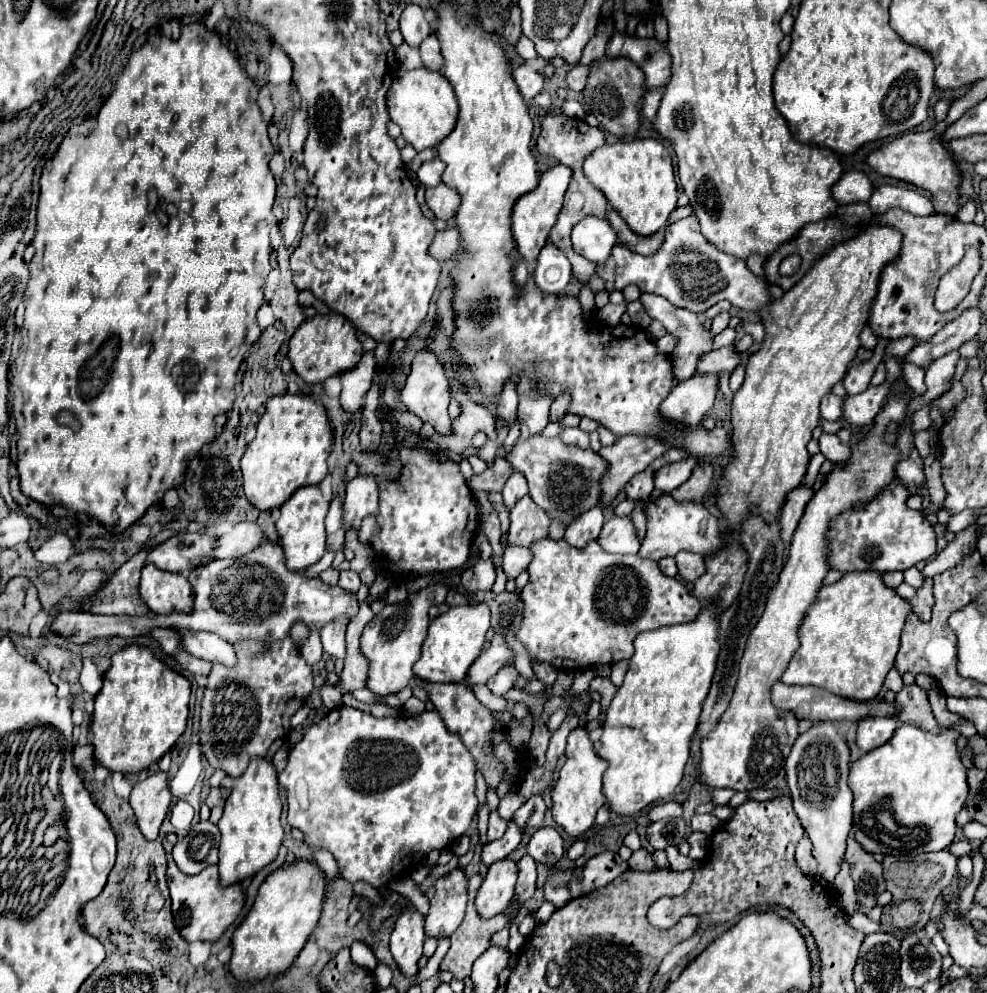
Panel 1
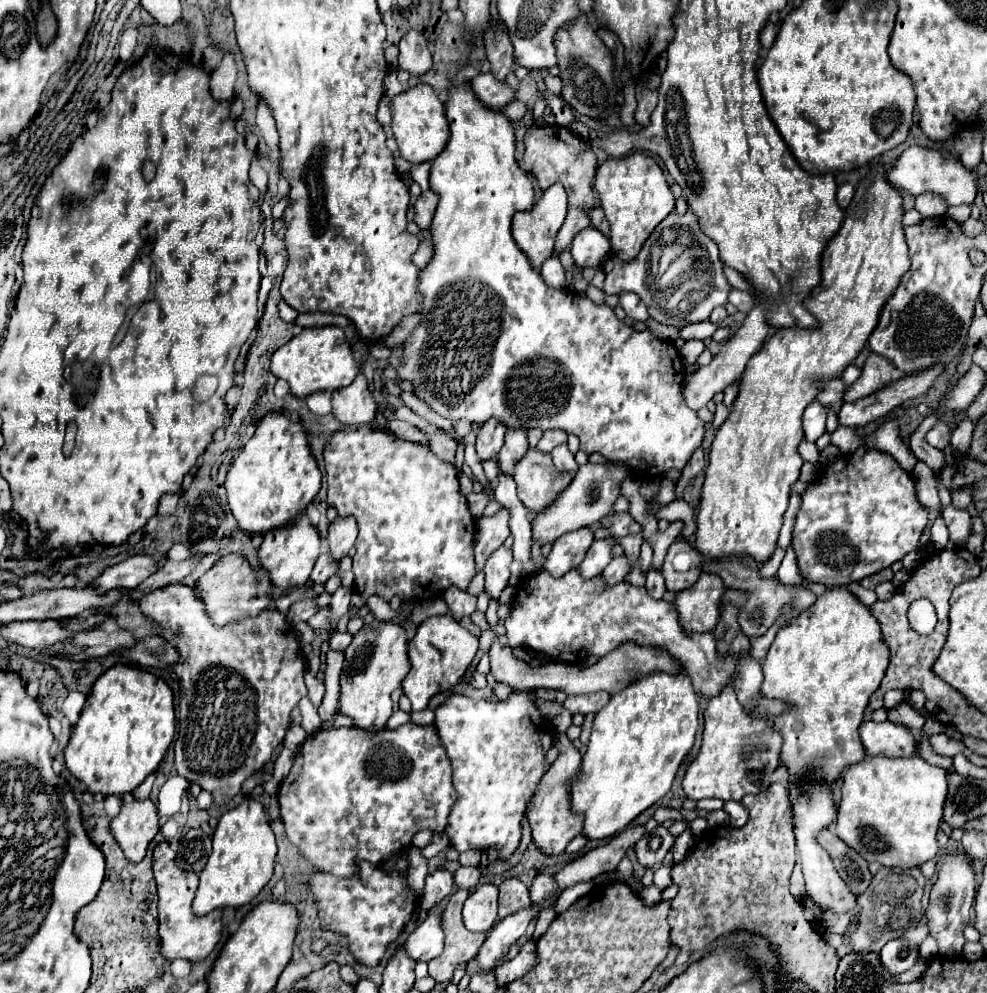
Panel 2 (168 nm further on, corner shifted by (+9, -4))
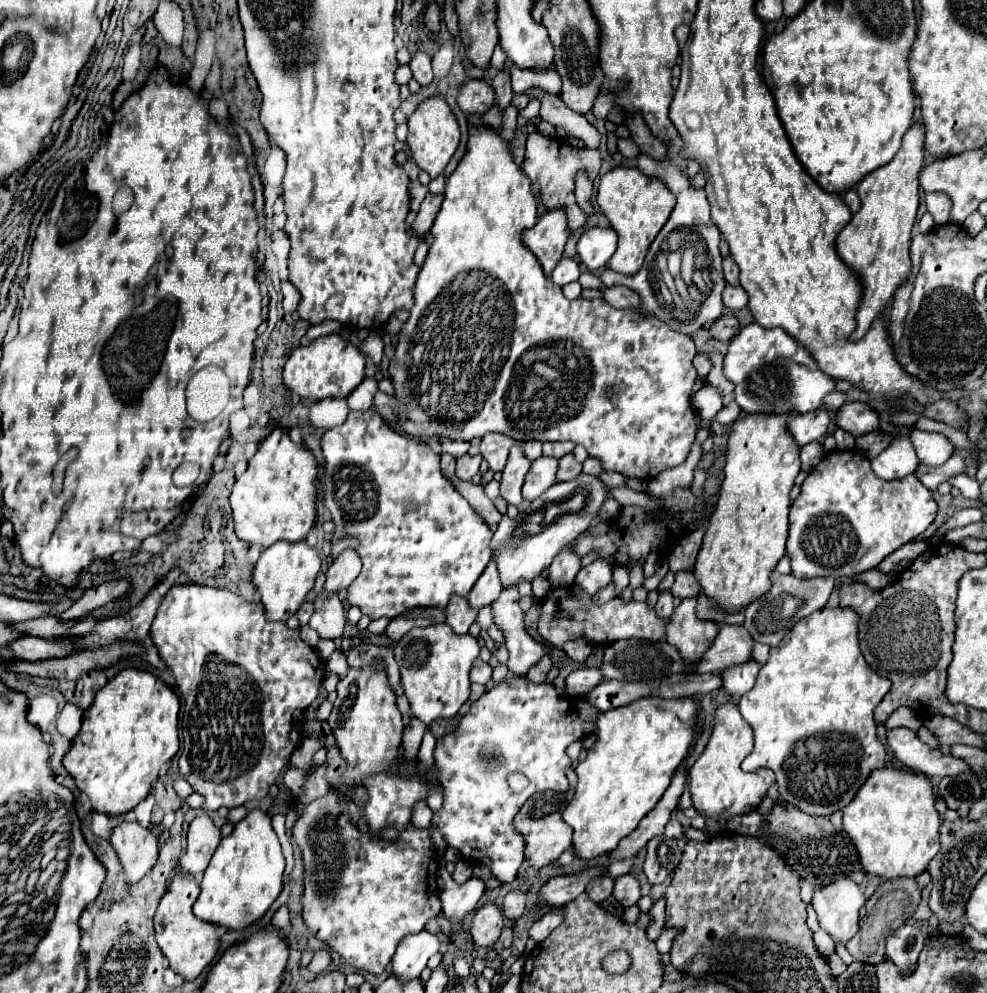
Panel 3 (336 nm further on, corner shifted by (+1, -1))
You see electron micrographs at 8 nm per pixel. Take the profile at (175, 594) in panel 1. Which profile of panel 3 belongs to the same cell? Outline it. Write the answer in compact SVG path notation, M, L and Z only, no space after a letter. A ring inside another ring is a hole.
M195 583L173 585L167 591L153 619L151 639L161 659L171 667L177 687L183 693L181 697L185 699L179 771L185 779L189 777L193 791L205 797L203 809L231 809L249 799L265 797L301 741L301 715L319 693L325 667L317 651L301 641L299 629L269 621L261 603L249 603L231 591Z

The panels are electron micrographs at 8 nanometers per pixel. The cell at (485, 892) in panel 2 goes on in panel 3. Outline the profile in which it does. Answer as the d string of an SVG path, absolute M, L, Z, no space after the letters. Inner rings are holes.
M487 901L481 909L477 909L471 925L471 937L479 947L493 947L503 929L503 913L497 903Z

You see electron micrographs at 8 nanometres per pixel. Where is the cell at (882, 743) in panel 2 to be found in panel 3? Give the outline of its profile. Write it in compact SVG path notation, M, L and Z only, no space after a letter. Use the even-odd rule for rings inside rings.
M895 727L885 733L887 745L893 749L895 759L909 769L917 769L929 777L947 777L969 771L971 767L953 755L943 755L941 749L931 749L921 743L917 733L907 727Z

